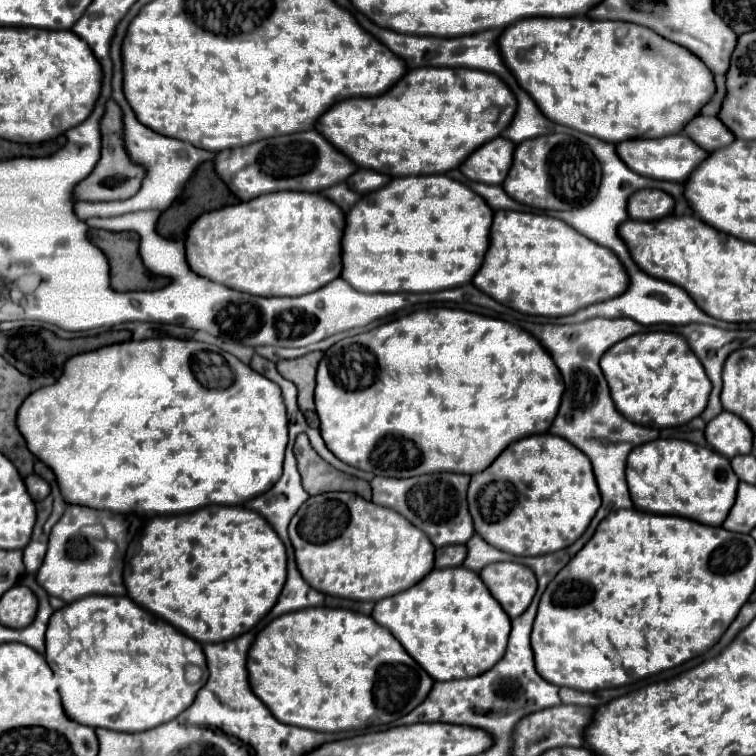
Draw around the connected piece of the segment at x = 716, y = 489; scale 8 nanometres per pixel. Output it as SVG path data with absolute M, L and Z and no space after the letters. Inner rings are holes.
M653 440L647 442L643 446L637 446L627 458L627 484L633 504L639 510L645 512L655 512L655 514L679 514L685 518L695 518L703 524L711 524L711 526L721 526L735 502L735 492L737 492L737 484L739 478L735 476L735 472L731 470L731 462L709 450L709 448L701 448L693 442L687 440Z

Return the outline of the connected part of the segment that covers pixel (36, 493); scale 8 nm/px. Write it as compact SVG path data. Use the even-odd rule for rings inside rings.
M29 474L29 476L25 478L25 486L27 486L29 496L31 496L35 502L45 500L45 498L49 496L49 492L51 492L51 486L49 486L41 476L37 476L37 474Z

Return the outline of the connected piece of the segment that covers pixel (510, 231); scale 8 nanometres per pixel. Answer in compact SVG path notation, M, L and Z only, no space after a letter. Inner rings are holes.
M513 210L495 212L491 246L481 270L473 278L481 292L501 304L523 314L549 318L569 316L587 306L617 298L627 290L627 282L625 266L605 246L591 242L563 220Z

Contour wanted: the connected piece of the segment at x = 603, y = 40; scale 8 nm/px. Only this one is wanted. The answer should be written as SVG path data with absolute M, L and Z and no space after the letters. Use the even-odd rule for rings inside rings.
M525 18L523 22L515 22L515 26L509 26L501 34L499 48L503 50L503 60L507 62L507 68L515 74L515 78L523 86L523 90L527 90L527 94L531 94L531 98L535 98L535 102L539 102L539 108L543 110L543 114L547 114L547 118L551 118L551 122L569 126L573 130L579 130L583 134L601 138L605 142L613 142L613 144L619 144L623 140L631 140L631 138L663 138L663 136L671 136L671 134L681 134L683 126L687 126L687 122L691 122L691 118L699 116L701 108L715 94L713 72L705 66L705 62L701 62L701 58L697 58L693 52L685 50L683 46L677 46L675 42L671 42L671 40L659 36L657 32L643 28L639 24L613 22L613 20L591 20L591 18Z

